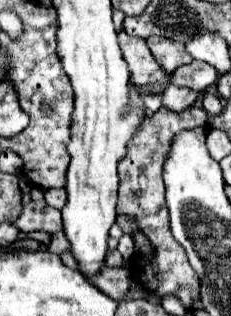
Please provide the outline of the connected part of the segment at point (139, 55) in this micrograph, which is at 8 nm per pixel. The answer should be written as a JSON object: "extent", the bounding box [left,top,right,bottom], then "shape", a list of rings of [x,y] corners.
{"extent":[118,32,172,86],"shape":[[[126,32],[118,34],[120,40],[120,48],[122,48],[122,56],[128,62],[130,68],[130,78],[134,84],[144,86],[144,84],[168,84],[172,74],[166,74],[164,68],[160,68],[160,64],[156,64],[156,60],[152,58],[146,40],[136,38],[136,36],[128,36]]]}

